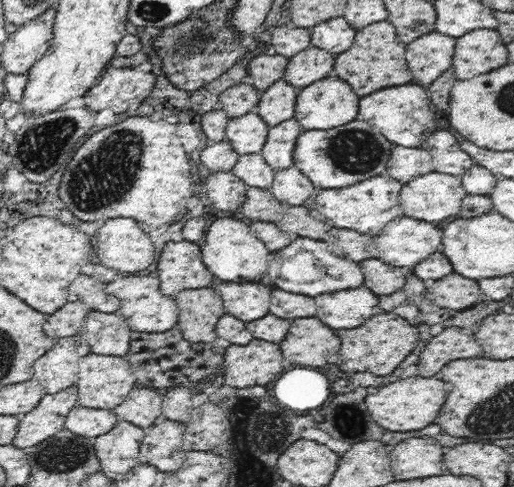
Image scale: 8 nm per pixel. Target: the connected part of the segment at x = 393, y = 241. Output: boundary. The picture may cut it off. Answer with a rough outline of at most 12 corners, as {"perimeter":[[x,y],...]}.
{"perimeter":[[400,217],[374,242],[384,263],[413,269],[443,251],[441,228]]}

